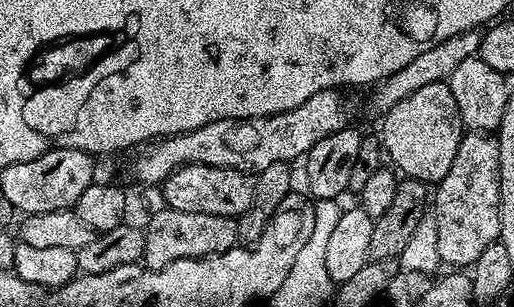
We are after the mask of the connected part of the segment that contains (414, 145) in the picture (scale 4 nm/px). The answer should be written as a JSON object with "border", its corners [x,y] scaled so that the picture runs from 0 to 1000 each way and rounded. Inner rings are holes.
{"border":[[[875,267],[837,270],[811,290],[811,303],[796,303],[796,316],[772,329],[772,342],[765,342],[765,355],[757,355],[743,388],[741,476],[751,515],[763,518],[759,528],[790,580],[852,603],[881,541],[889,472],[905,436],[905,417],[893,397],[889,329],[881,329]]]}

